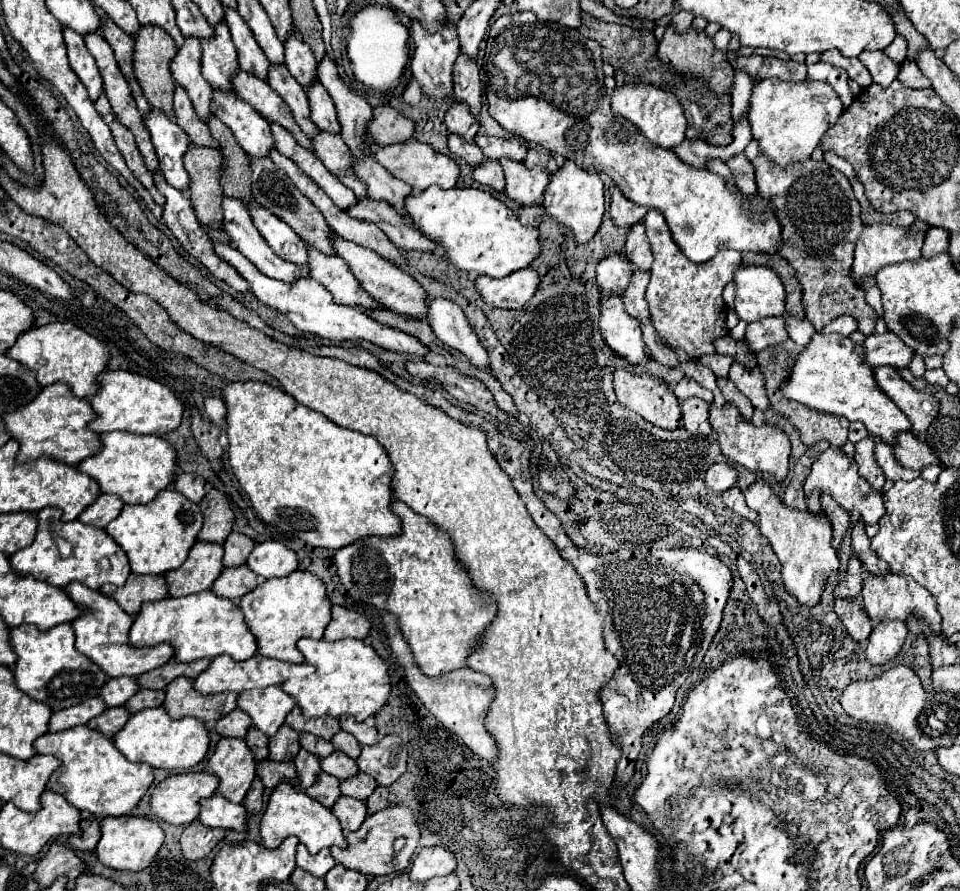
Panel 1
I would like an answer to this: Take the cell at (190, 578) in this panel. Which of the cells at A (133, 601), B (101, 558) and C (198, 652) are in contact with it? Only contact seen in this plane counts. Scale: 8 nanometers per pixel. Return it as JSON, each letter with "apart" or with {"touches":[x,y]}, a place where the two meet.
{"A":{"touches":[167,585]},"B":"apart","C":{"touches":[189,594]}}

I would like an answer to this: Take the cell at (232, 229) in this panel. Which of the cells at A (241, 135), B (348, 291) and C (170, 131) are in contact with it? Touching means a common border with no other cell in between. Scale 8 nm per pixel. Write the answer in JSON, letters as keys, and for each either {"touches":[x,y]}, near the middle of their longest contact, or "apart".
{"A":"apart","B":{"touches":[309,270]},"C":"apart"}

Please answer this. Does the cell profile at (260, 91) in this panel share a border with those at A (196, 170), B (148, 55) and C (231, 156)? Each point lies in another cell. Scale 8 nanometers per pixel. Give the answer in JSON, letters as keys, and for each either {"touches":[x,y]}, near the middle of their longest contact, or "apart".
{"A":"apart","B":"apart","C":"apart"}

